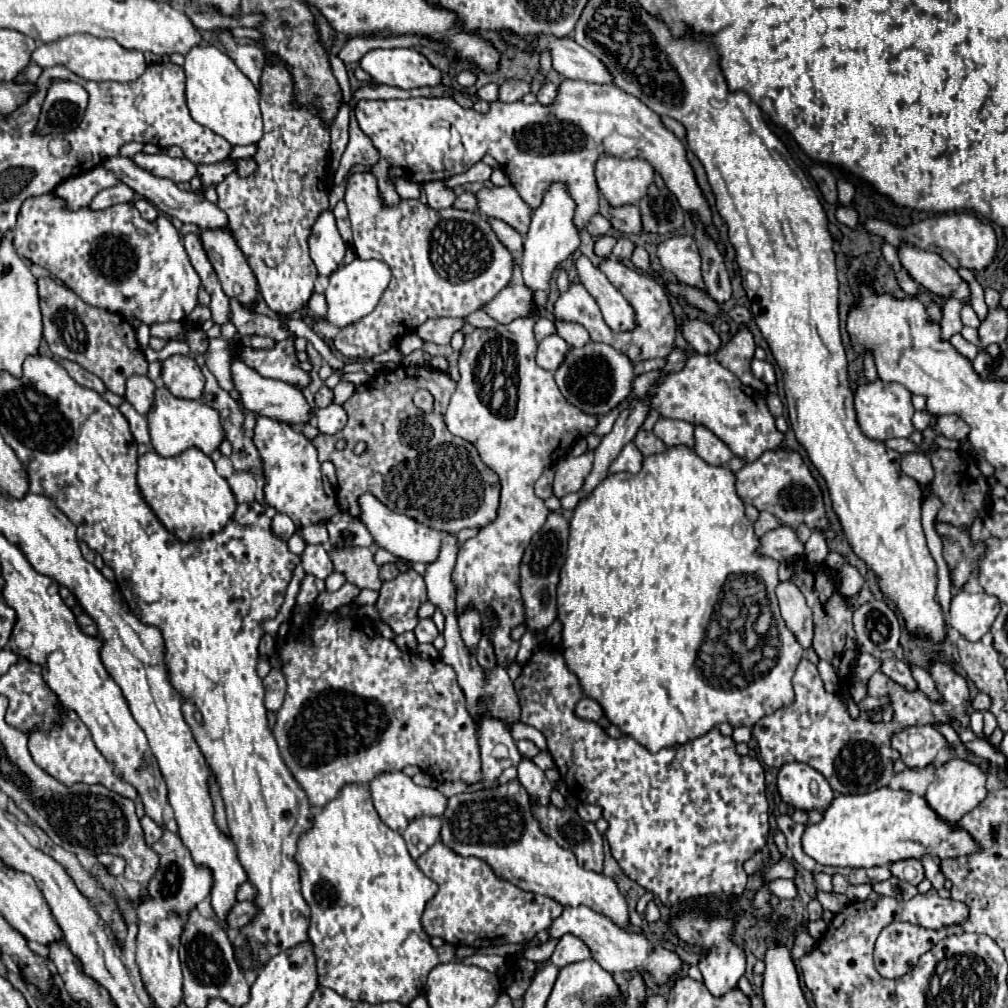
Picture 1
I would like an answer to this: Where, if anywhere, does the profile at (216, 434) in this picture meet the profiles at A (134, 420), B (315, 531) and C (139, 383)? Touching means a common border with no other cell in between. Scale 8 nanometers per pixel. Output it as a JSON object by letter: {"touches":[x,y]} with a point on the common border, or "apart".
{"A":{"touches":[148,429]},"B":"apart","C":{"touches":[153,400]}}

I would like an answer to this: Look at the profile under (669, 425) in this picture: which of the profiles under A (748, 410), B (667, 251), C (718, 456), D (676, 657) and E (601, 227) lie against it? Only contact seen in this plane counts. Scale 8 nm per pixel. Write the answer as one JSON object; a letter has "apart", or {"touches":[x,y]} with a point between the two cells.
{"A":{"touches":[678,419]},"B":"apart","C":{"touches":[693,436]},"D":{"touches":[680,444]},"E":"apart"}

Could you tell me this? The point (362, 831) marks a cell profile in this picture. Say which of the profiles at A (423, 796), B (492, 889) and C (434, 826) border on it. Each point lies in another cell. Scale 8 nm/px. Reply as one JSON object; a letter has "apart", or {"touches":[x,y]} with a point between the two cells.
{"A":{"touches":[378,814]},"B":{"touches":[429,899]},"C":{"touches":[407,848]}}

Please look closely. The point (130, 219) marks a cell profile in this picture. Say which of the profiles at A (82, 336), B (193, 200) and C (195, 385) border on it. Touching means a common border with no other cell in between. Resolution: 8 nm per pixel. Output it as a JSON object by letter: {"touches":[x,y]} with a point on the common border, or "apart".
{"A":{"touches":[88,303]},"B":{"touches":[165,215]},"C":"apart"}

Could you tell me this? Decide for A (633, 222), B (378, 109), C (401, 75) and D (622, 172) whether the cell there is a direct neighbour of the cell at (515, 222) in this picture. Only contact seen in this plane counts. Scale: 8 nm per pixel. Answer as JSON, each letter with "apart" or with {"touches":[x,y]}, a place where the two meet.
{"A":"apart","B":{"touches":[521,197]},"C":"apart","D":"apart"}

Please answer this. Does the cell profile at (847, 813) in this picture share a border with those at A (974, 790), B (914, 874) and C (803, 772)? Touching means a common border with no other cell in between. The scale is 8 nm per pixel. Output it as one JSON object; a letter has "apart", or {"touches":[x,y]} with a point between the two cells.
{"A":{"touches":[936,813]},"B":{"touches":[904,858]},"C":{"touches":[829,803]}}

